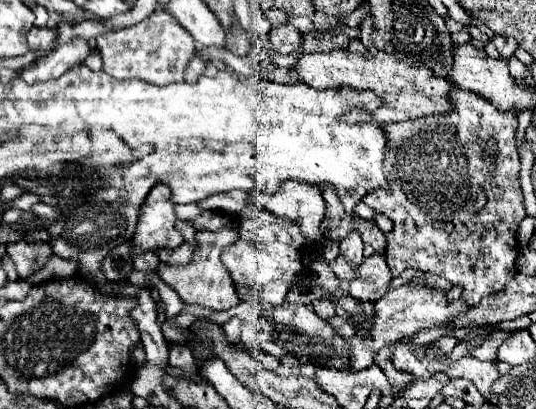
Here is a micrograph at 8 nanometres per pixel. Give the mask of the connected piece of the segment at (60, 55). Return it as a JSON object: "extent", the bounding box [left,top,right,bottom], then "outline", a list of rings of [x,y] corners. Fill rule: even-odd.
{"extent":[19,38,89,84],"outline":[[[73,38],[67,44],[61,44],[55,52],[35,60],[33,64],[29,64],[19,78],[25,80],[27,84],[35,84],[35,82],[47,82],[53,78],[59,78],[63,72],[67,72],[69,68],[73,68],[75,64],[83,62],[89,56],[89,42],[81,40],[81,38]]]}

